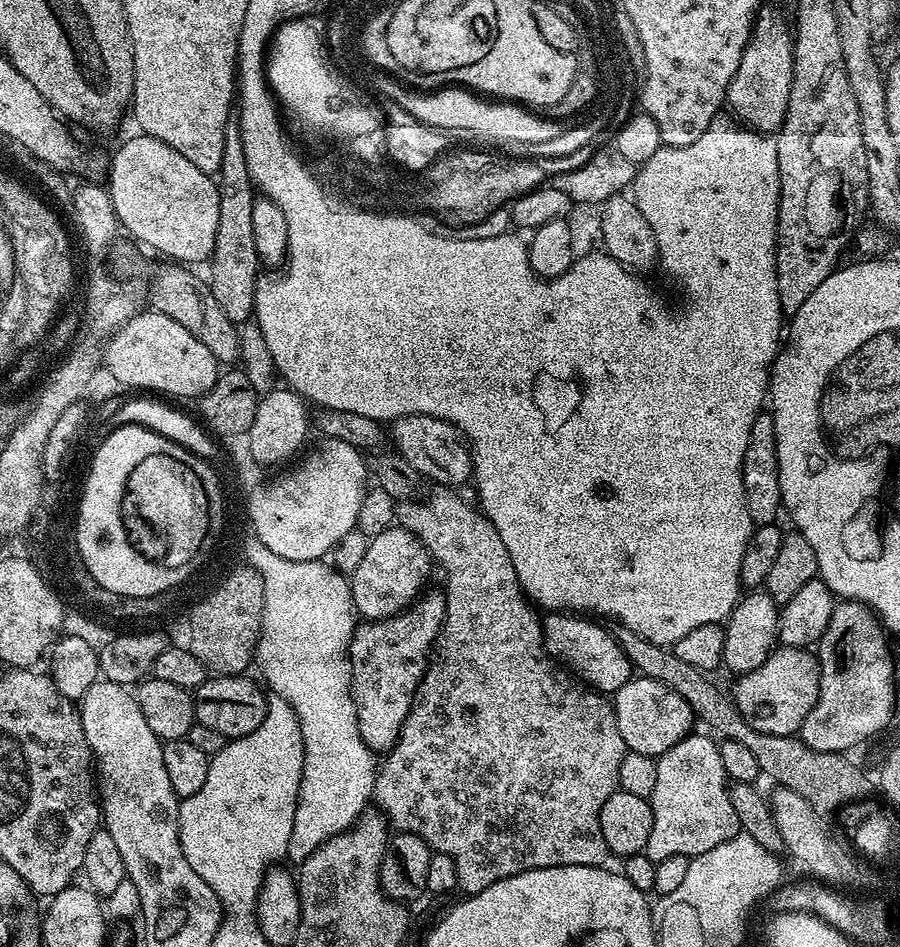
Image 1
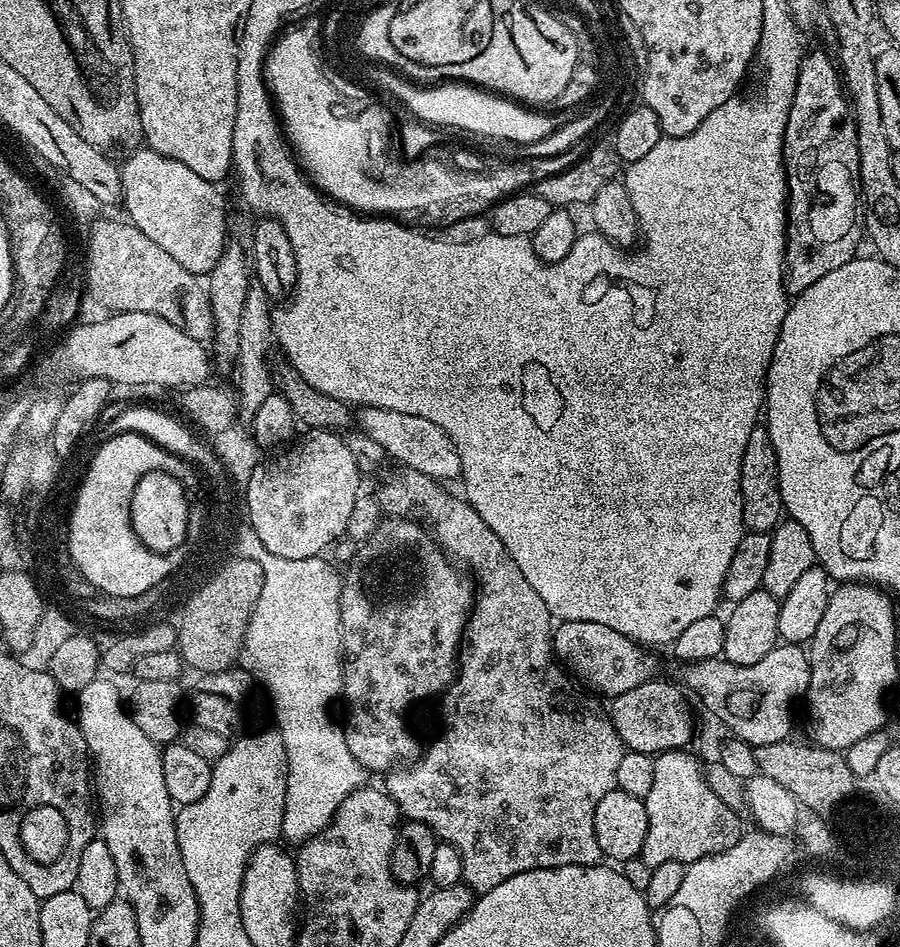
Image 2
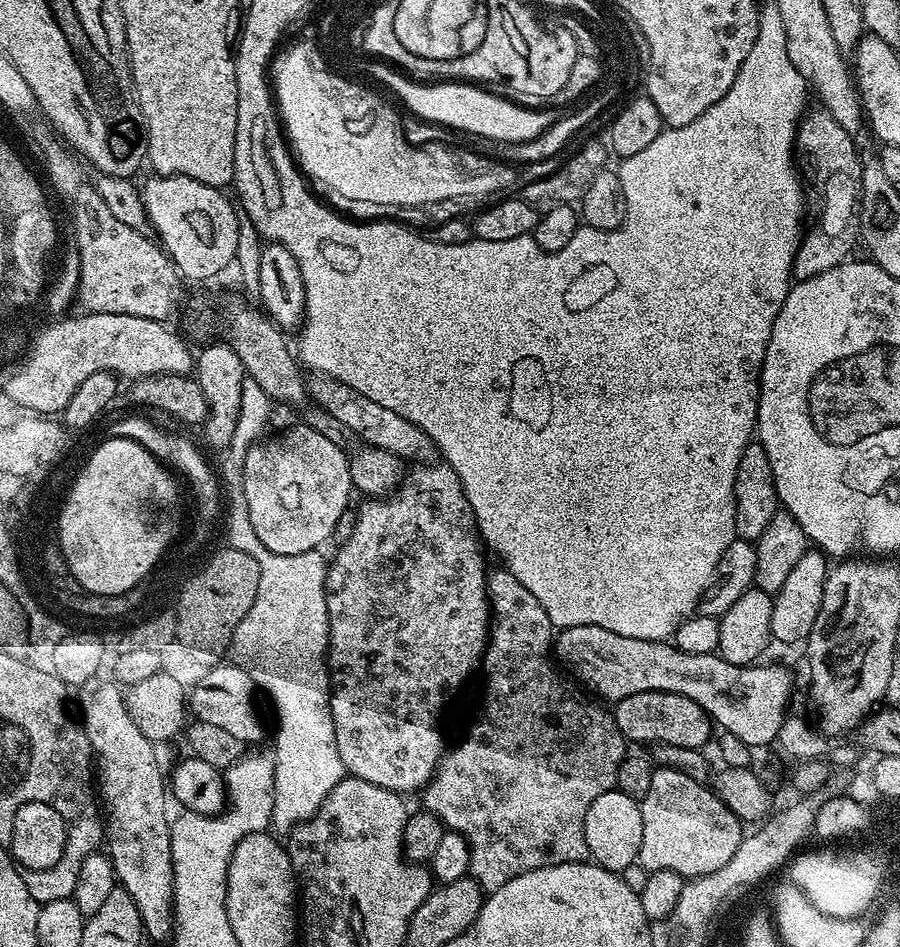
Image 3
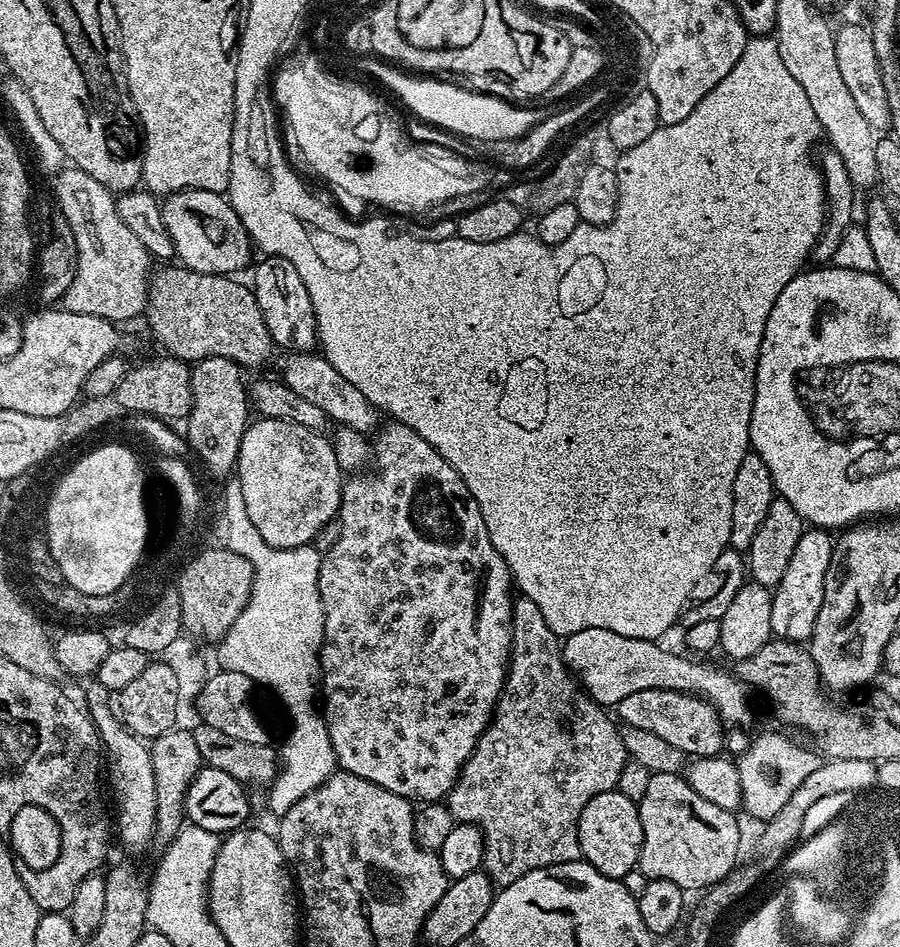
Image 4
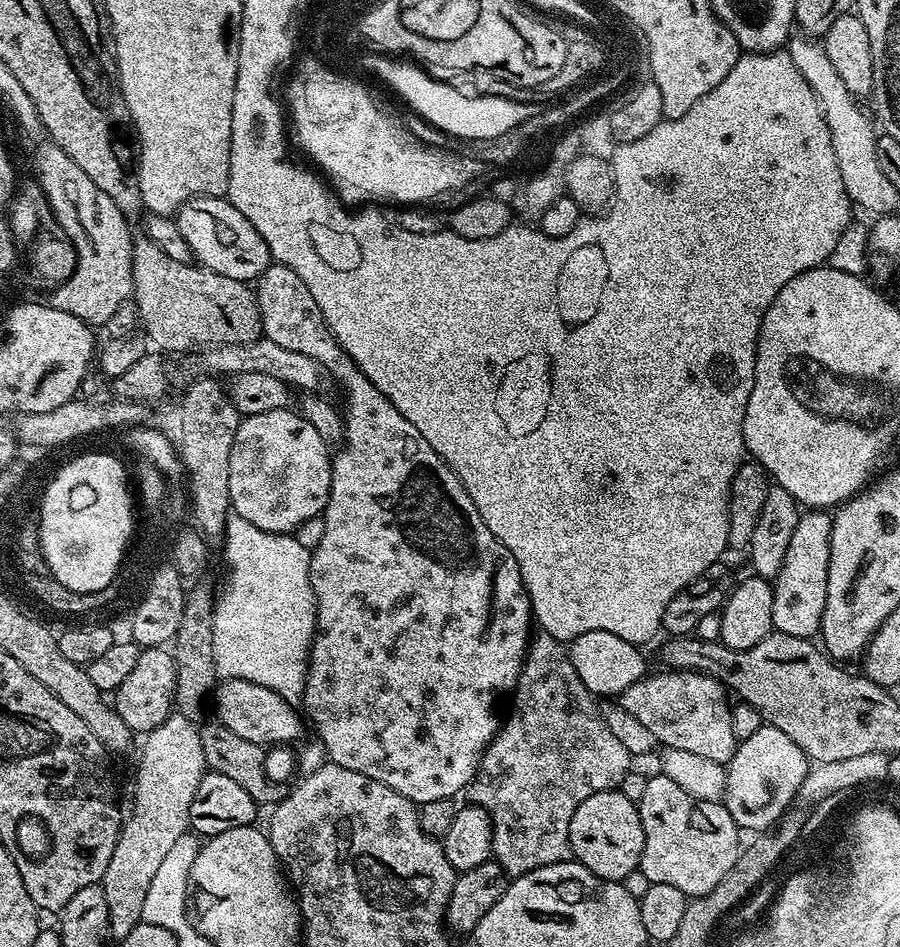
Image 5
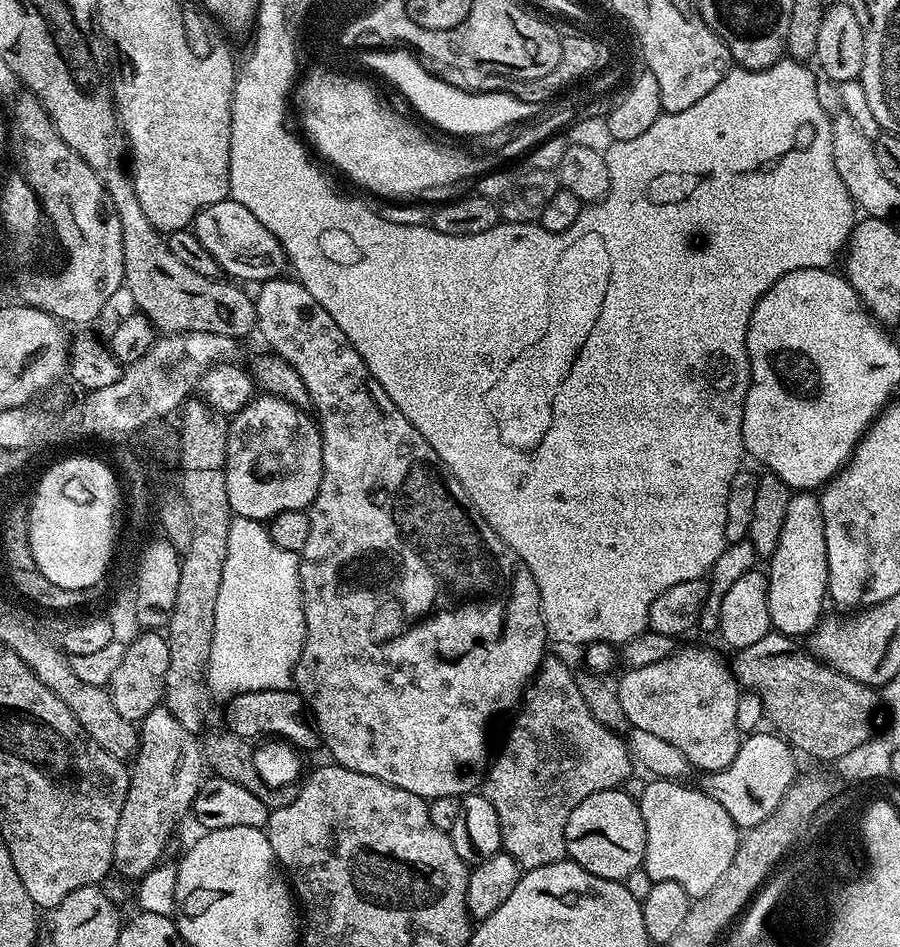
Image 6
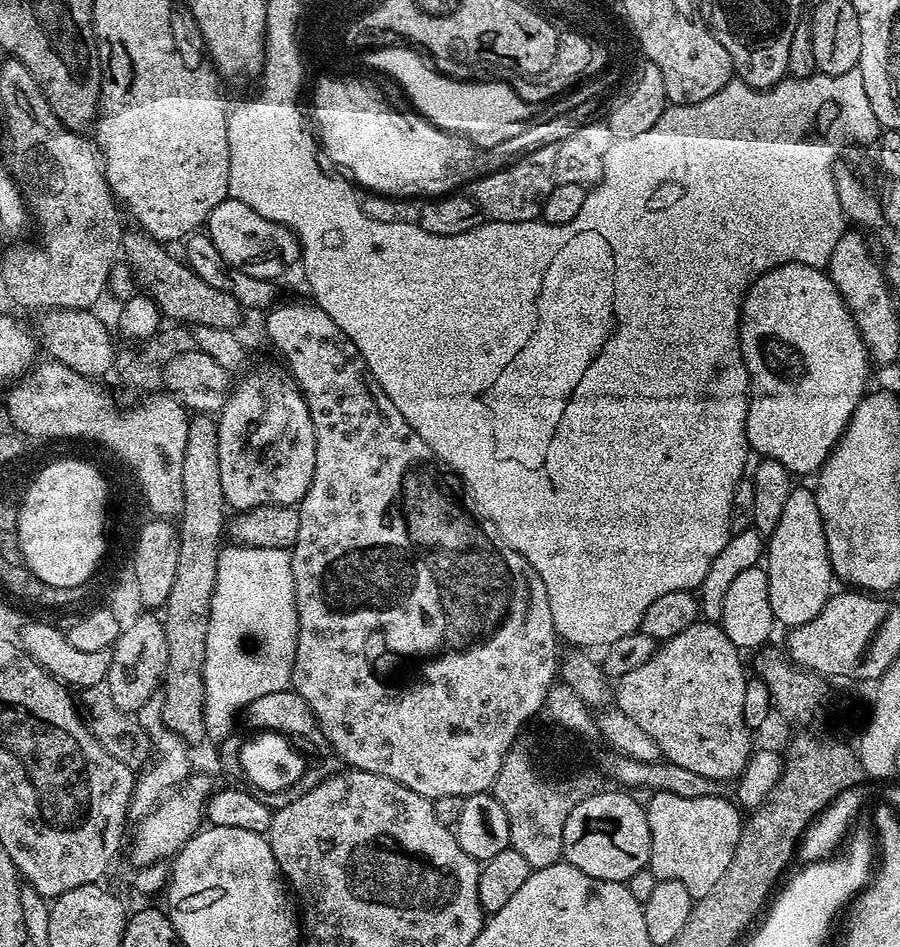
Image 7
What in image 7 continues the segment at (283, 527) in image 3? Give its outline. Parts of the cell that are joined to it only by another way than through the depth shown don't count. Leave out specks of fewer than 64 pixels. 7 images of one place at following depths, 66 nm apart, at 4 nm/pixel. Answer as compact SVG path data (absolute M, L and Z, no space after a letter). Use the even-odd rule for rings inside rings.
M252 372L240 385L238 383L231 389L231 395L218 413L216 429L218 430L218 470L222 474L222 494L224 503L229 509L247 510L261 507L263 504L299 505L301 498L310 486L310 478L314 478L314 422L310 418L308 403L304 401L300 387L296 385L291 375L280 372Z

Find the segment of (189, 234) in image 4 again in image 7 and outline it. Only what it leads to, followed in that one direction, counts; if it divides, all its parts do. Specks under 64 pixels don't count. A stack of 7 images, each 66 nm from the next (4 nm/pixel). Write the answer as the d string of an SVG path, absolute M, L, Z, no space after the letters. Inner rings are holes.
M232 197L223 200L208 216L206 232L226 262L230 263L232 267L236 267L242 270L242 272L250 274L252 277L266 280L279 279L278 276L295 265L297 267L302 258L300 242L292 229L286 228L280 223L270 222L269 219L258 214L252 207L247 206L244 202L238 202Z

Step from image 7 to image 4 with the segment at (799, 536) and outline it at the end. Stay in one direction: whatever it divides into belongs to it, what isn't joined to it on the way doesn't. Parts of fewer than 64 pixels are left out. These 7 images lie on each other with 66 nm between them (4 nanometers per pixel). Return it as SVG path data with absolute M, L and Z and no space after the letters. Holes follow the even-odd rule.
M805 527L798 546L786 565L786 574L772 594L770 626L773 637L781 640L808 642L814 634L814 622L818 622L818 610L822 610L822 594L826 586L826 570L830 570L830 558L834 536L827 528Z

